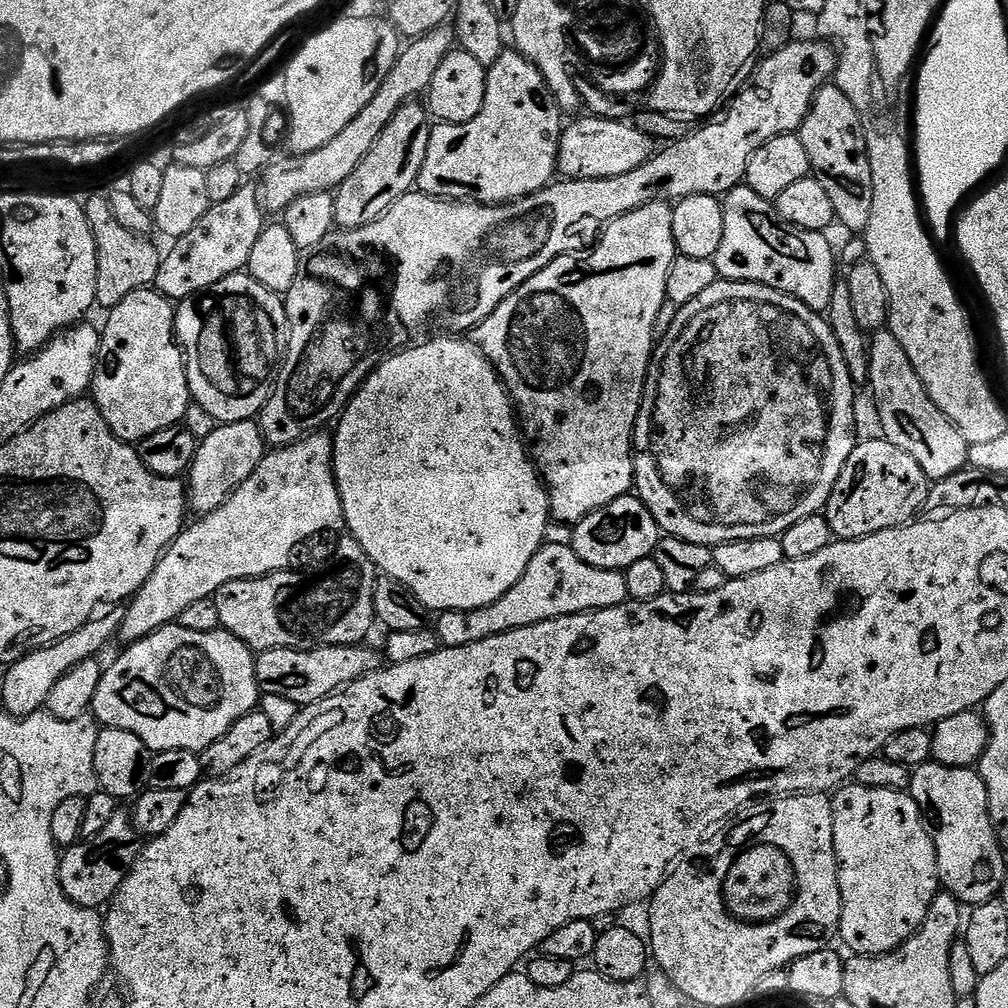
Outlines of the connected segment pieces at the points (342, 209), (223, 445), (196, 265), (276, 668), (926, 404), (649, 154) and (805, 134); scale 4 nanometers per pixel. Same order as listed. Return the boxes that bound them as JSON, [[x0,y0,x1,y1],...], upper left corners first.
[[335,102,433,230],[186,419,266,517],[154,182,266,302],[256,646,377,706],[868,330,969,481],[556,114,654,180],[798,82,874,234]]

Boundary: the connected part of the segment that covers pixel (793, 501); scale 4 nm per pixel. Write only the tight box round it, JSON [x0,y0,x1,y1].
[634,279,858,546]

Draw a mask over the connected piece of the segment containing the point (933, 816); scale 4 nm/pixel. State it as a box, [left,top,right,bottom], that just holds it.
[910,762,1004,906]

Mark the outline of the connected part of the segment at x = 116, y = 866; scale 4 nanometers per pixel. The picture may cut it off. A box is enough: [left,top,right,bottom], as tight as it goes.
[60,814,141,909]

